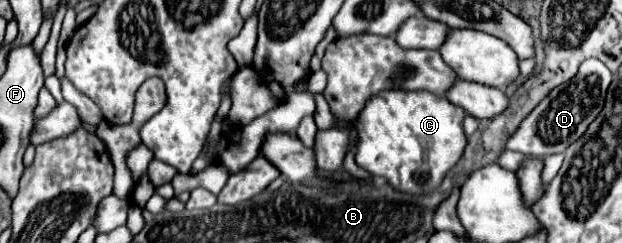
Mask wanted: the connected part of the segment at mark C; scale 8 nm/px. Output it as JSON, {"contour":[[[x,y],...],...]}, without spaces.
{"contour":[[[379,92],[379,96],[371,96],[371,100],[367,100],[355,120],[355,130],[359,134],[355,162],[375,176],[385,176],[389,184],[401,192],[427,194],[441,184],[447,170],[455,166],[465,150],[467,138],[461,126],[463,118],[463,108],[451,104],[447,98],[439,100],[439,96],[431,96],[431,92]]]}

